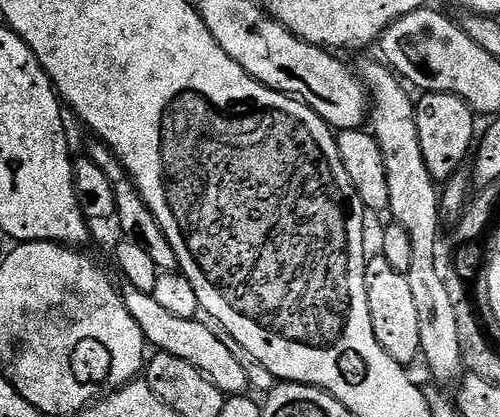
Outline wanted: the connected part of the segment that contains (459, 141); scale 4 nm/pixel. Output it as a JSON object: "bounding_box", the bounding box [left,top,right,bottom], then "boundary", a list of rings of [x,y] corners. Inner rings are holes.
{"bounding_box":[416,92,475,182],"boundary":[[[426,92],[416,101],[419,147],[423,150],[423,162],[427,162],[427,174],[434,182],[444,182],[462,169],[465,158],[474,151],[473,119],[475,113],[468,102],[450,92]]]}

